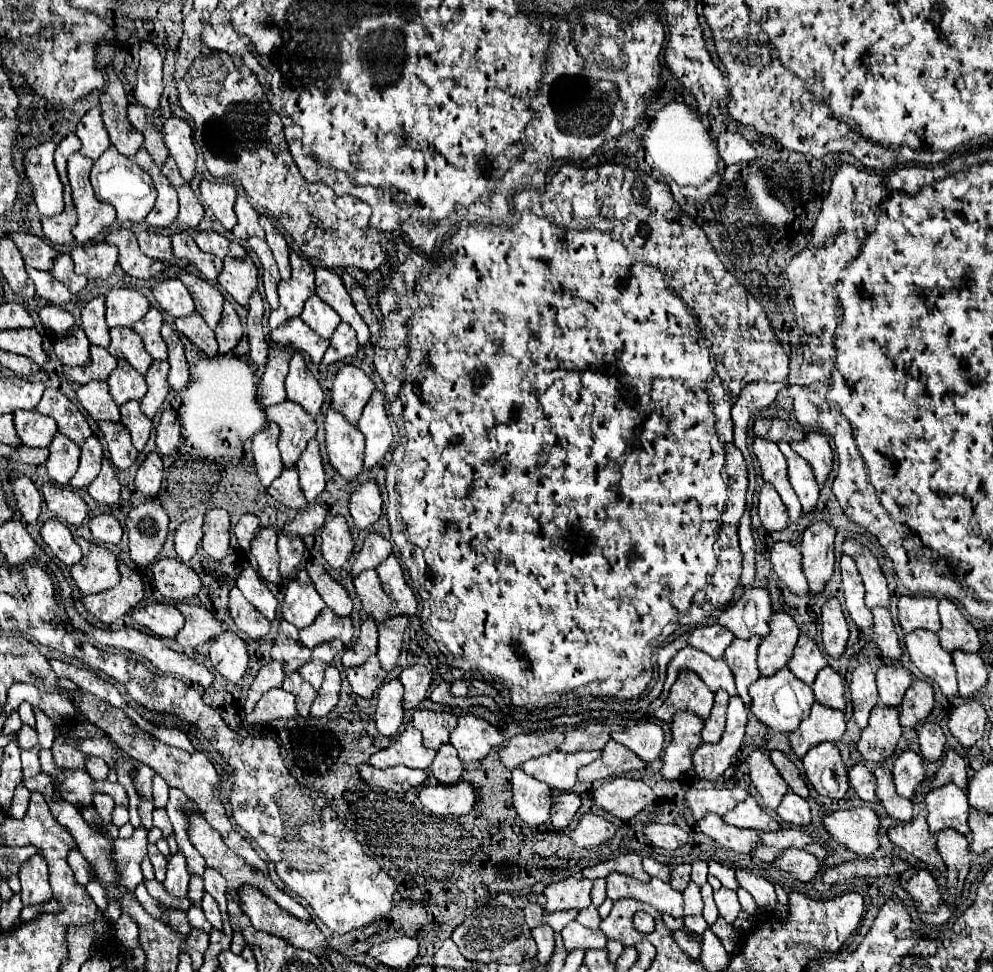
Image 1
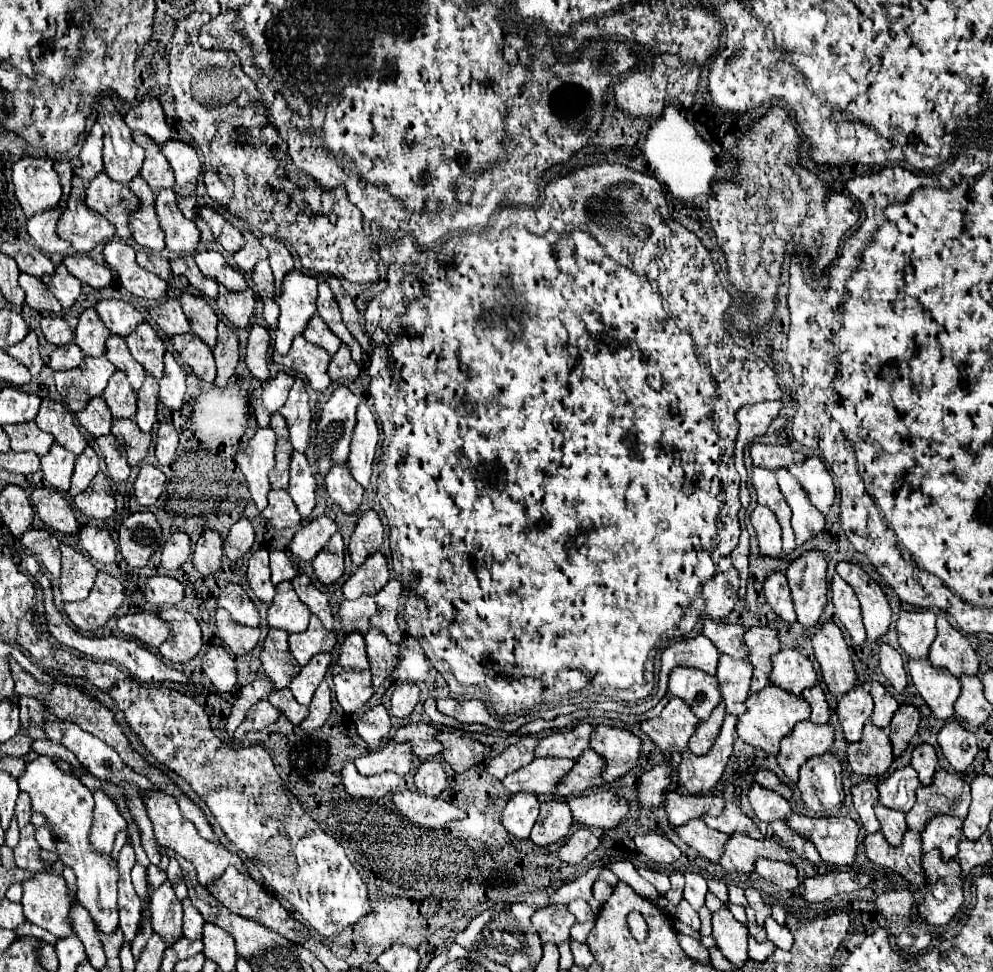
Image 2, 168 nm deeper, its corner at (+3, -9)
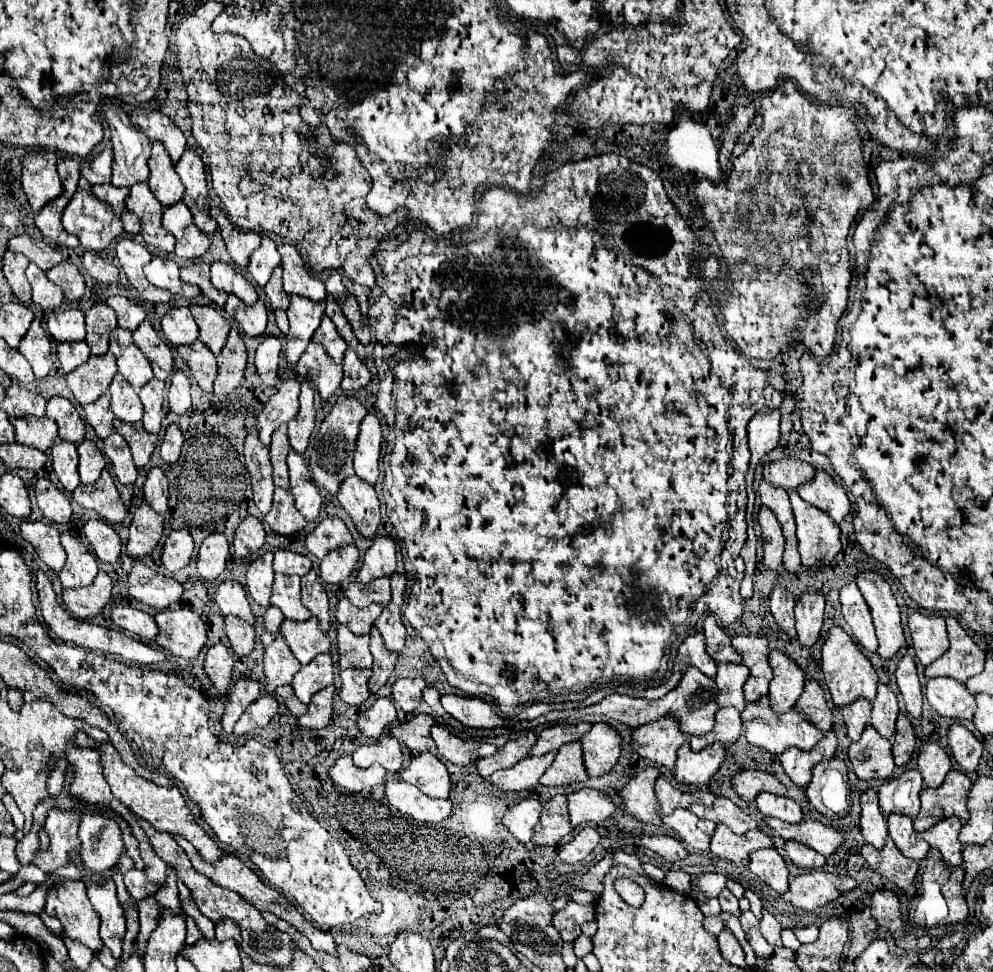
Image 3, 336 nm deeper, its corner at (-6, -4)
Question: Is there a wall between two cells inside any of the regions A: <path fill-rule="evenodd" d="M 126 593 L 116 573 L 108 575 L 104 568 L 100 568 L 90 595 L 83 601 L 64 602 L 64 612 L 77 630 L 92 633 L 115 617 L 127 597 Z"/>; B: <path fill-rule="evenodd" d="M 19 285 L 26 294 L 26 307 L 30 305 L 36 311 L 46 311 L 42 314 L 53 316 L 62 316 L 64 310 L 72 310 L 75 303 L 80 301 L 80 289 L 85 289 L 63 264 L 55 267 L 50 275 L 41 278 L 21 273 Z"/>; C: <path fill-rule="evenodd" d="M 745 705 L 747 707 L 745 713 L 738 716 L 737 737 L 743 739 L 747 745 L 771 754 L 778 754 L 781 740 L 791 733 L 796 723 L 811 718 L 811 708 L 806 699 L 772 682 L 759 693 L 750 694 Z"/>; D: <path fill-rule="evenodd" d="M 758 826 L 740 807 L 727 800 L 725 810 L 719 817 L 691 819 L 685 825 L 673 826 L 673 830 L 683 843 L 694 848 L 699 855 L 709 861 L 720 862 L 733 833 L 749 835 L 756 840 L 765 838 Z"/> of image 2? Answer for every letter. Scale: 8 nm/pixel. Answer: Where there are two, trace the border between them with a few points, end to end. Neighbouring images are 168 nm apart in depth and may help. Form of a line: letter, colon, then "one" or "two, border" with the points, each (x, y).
A: one
B: two, border (41, 278), (41, 281), (57, 298), (63, 310)
C: one
D: two, border (702, 820), (711, 828), (720, 830), (729, 836)

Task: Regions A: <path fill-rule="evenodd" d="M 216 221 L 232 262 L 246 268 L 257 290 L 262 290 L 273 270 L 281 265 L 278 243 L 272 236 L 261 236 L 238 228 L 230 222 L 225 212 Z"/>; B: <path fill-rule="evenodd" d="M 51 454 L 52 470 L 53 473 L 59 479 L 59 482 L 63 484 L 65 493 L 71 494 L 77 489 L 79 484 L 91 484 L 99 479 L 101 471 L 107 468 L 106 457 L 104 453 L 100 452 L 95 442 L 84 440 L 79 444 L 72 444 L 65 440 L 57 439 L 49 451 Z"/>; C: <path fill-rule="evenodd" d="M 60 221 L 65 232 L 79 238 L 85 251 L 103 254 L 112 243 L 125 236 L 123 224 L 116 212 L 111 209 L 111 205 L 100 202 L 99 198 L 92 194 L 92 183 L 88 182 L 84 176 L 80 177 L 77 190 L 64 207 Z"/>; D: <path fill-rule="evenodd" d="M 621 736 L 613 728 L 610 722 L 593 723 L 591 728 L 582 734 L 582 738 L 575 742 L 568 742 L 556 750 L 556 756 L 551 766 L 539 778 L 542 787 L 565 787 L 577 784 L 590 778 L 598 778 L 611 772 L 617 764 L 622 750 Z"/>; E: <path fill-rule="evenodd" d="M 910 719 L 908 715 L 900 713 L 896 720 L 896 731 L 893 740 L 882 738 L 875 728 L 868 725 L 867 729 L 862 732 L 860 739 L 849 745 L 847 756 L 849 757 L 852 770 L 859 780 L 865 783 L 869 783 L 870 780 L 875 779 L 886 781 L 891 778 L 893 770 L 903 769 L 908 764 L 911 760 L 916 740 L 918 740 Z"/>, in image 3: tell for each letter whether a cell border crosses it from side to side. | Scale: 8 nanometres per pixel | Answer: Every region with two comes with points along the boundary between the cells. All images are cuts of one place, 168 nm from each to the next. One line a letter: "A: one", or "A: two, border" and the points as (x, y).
A: two, border (262, 236), (259, 245), (250, 254), (247, 268)
B: two, border (76, 444), (77, 473), (80, 483)
C: one
D: two, border (578, 740), (582, 748), (583, 765), (587, 777)
E: two, border (892, 740), (891, 752), (893, 763), (897, 769)

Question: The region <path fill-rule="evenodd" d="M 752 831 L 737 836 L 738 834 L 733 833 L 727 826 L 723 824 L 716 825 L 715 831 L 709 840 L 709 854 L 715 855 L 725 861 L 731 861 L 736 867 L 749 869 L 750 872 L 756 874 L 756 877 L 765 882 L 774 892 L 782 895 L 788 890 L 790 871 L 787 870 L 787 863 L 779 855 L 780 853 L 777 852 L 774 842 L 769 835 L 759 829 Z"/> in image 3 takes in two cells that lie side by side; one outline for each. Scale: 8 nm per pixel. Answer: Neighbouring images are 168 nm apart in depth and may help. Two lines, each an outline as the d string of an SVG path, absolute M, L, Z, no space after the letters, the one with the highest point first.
M723 824L716 825L715 831L709 840L709 854L715 855L719 857L719 859L724 859L725 861L731 861L736 867L745 868L751 852L774 847L774 842L769 835L759 829L752 831L753 832L747 832L747 834L737 836L738 834L733 833L727 826Z
M775 847L751 852L745 868L756 874L778 895L782 895L788 890L790 871L779 854Z

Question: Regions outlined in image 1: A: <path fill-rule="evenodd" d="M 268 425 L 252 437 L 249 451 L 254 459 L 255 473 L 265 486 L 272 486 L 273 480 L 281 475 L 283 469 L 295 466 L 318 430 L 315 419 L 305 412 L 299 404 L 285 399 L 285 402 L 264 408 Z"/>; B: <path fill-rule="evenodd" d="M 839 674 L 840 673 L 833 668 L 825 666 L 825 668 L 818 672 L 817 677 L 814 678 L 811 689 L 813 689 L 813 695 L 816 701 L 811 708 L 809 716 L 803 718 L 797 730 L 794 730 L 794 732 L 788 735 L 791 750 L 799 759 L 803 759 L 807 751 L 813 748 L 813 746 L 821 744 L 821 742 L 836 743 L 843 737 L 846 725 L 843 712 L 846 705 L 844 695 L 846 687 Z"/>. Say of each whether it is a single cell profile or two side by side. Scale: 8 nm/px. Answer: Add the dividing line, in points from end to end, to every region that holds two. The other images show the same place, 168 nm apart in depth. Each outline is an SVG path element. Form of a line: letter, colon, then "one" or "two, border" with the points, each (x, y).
A: two, border (269, 422), (272, 421), (279, 429), (277, 449), (284, 468)
B: two, border (815, 701), (829, 707), (842, 711)

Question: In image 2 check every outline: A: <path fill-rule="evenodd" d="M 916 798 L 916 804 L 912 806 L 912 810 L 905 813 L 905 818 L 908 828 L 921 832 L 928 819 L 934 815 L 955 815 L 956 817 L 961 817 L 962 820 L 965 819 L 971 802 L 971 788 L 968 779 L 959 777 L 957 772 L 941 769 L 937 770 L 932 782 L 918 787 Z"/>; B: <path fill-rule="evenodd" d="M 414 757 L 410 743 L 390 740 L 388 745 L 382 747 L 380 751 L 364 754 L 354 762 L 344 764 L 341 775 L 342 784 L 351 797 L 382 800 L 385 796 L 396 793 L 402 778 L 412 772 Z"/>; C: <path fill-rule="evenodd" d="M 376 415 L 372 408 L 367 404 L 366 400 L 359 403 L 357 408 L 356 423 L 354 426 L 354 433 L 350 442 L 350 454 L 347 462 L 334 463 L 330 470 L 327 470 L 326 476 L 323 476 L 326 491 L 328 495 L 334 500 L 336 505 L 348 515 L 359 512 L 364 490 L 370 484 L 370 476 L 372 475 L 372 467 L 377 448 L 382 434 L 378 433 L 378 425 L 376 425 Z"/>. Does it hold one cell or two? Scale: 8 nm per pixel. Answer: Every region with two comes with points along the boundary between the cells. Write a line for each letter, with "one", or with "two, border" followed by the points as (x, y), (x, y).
A: one
B: two, border (353, 762), (361, 774), (369, 776), (391, 770), (402, 777)
C: two, border (347, 461), (351, 476), (364, 489)

